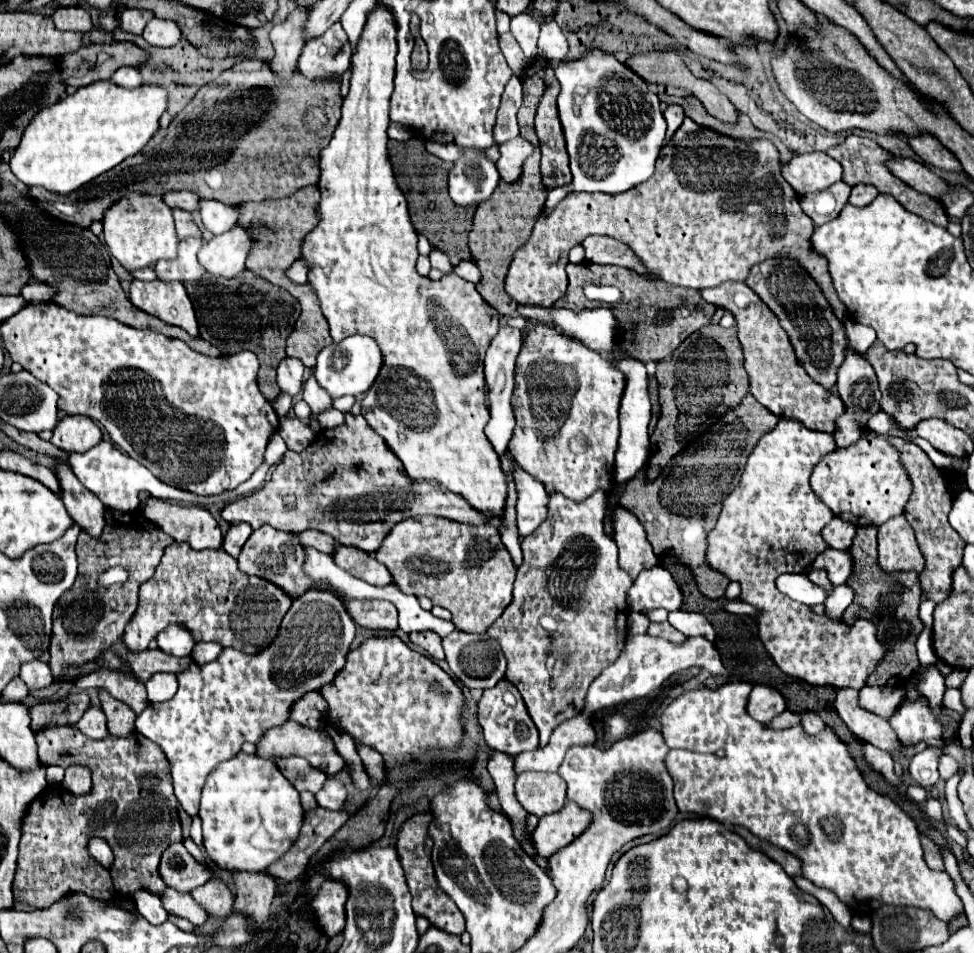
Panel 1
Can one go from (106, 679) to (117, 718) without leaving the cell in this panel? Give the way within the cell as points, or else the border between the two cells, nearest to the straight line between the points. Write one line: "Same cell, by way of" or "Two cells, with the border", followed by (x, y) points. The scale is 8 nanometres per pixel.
Two cells, with the border (98, 691), (101, 689), (107, 690), (114, 698), (117, 698), (118, 700), (124, 702), (124, 704), (130, 706), (130, 708), (137, 715)

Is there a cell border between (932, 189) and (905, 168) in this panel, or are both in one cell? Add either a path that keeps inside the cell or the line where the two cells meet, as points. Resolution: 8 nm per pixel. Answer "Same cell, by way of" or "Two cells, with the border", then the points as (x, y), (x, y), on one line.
Same cell, by way of (918, 178)

